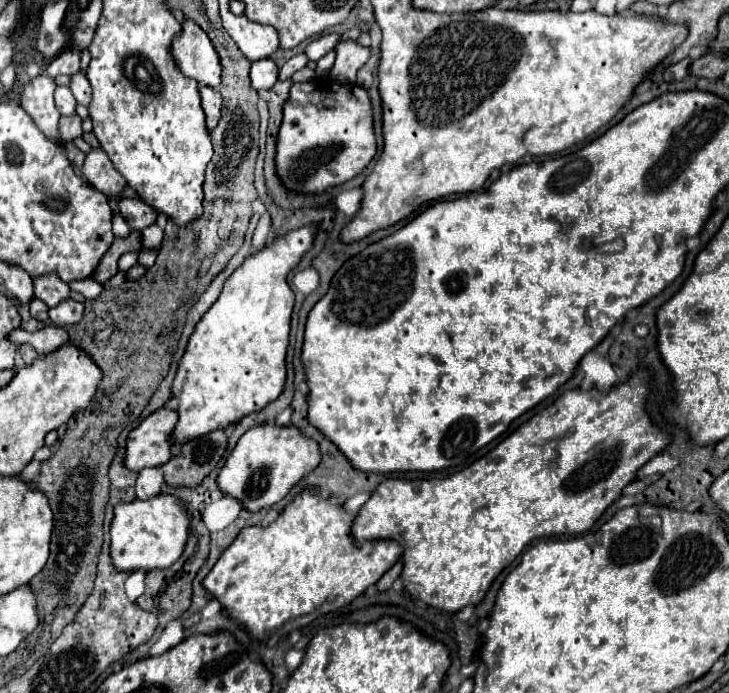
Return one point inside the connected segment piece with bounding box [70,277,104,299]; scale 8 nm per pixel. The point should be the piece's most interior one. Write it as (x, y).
(89, 288)

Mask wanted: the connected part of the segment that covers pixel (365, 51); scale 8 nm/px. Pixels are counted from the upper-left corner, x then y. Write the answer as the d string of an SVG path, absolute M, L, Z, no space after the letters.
M344 41L336 45L336 63L330 69L330 77L338 83L356 83L356 71L368 61L370 49L356 41Z

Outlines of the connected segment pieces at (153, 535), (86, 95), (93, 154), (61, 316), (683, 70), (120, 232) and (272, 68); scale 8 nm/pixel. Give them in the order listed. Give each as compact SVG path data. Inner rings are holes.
M156 495L146 501L132 501L114 507L114 519L110 525L110 559L116 571L152 571L172 565L186 545L186 529L190 517L180 509L180 501L174 495Z
M74 73L74 75L72 75L70 89L72 89L76 101L78 101L80 105L86 105L86 107L88 107L90 99L92 99L92 89L90 89L90 83L88 83L88 79L86 79L84 73Z
M92 149L86 153L84 159L84 177L92 187L96 187L104 195L120 195L120 191L126 187L124 177L114 169L110 159L102 149Z
M66 299L66 301L62 301L60 305L52 307L52 309L48 311L48 315L50 315L50 321L52 321L54 325L64 327L64 325L74 325L74 323L78 323L78 321L82 319L82 311L84 311L84 305L82 305L82 303L74 301L74 299Z
M678 61L678 65L672 65L668 71L670 71L670 77L674 77L674 81L682 81L686 75L688 75L688 65L690 61Z
M120 213L114 214L112 218L112 231L115 237L126 238L129 236L131 229L128 227L126 220Z
M272 59L254 61L250 67L250 81L256 91L270 89L278 81L278 67Z

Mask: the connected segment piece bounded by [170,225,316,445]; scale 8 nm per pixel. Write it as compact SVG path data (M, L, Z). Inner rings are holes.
M314 225L290 231L282 241L272 241L270 247L252 253L224 283L220 297L196 323L186 351L178 363L178 371L172 383L172 399L178 401L178 423L172 429L170 443L182 445L196 437L202 437L216 429L226 429L228 425L238 423L242 417L260 411L270 401L274 401L286 381L286 347L290 335L290 315L294 307L294 293L286 283L286 275L296 267L302 255L312 247Z

